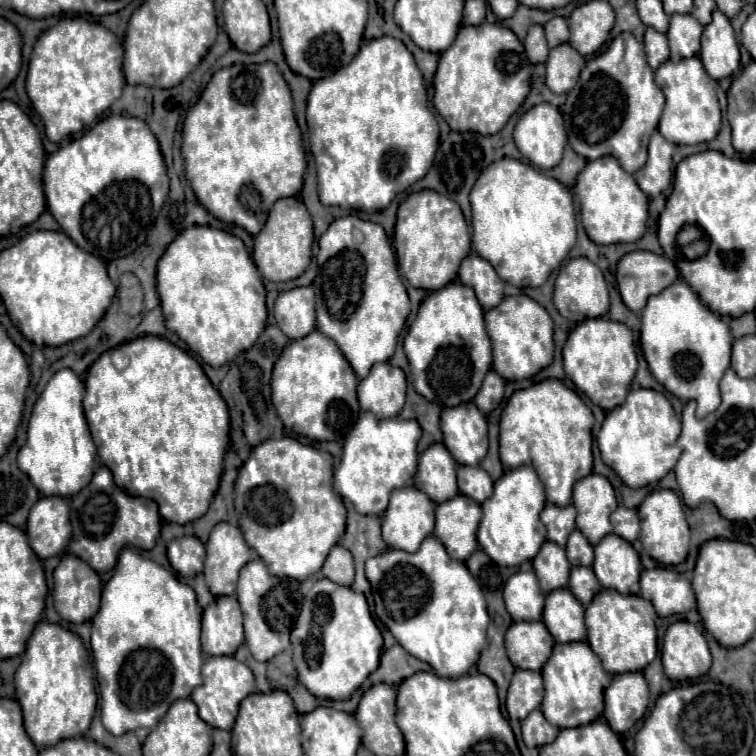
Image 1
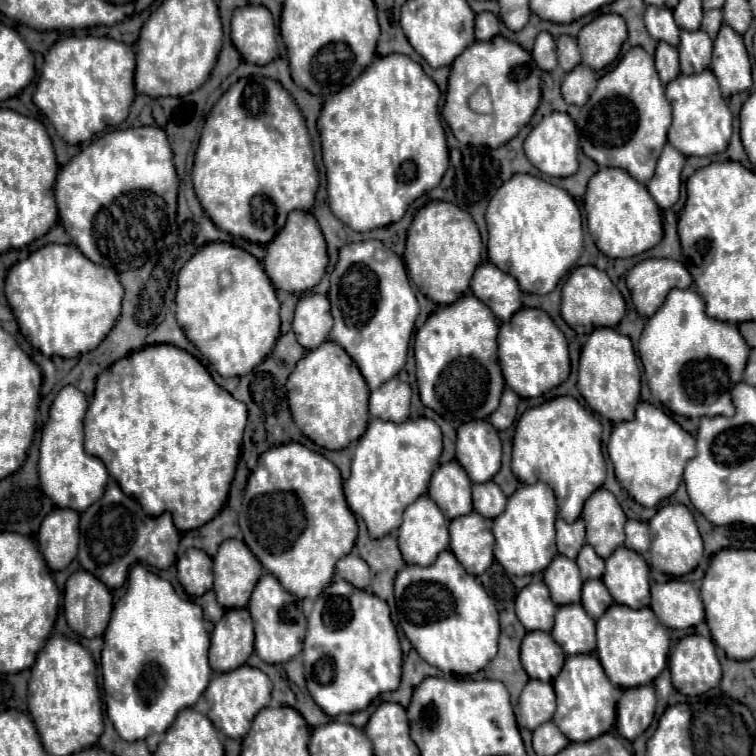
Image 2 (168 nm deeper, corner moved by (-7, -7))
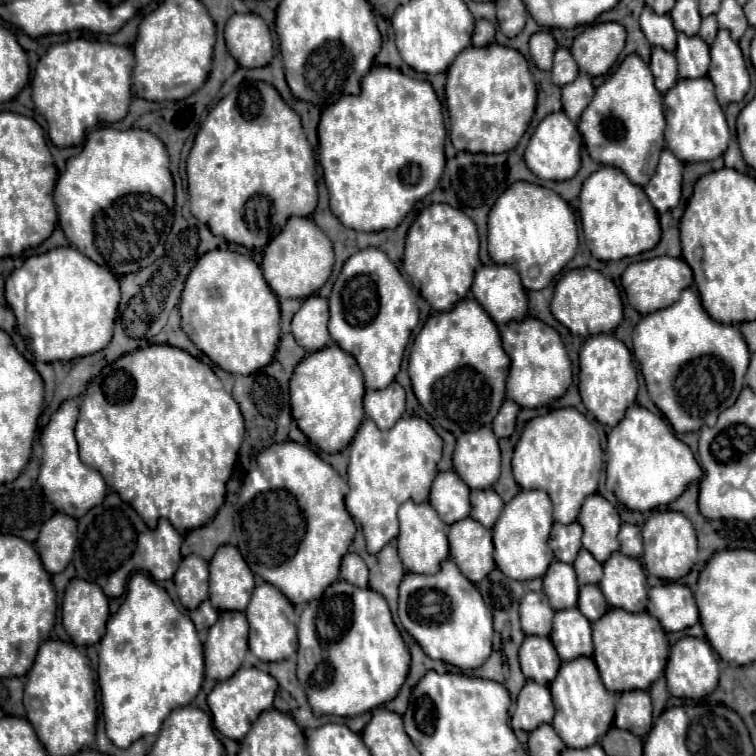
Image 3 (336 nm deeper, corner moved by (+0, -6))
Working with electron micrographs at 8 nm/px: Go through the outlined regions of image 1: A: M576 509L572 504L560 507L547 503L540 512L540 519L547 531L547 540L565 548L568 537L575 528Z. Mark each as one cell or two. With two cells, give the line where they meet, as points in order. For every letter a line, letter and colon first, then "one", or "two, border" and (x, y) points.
A: one

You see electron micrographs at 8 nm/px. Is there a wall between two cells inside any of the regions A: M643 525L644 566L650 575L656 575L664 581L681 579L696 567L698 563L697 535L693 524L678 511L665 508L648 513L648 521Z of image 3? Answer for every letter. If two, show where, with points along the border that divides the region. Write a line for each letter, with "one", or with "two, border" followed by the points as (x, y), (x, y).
A: one

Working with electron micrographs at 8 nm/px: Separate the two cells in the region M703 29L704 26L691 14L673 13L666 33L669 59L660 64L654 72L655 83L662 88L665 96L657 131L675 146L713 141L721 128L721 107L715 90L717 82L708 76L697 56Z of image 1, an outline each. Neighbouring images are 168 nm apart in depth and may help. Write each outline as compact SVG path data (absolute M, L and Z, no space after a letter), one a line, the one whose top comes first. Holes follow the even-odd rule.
M673 13L666 33L671 61L697 56L703 29L704 26L691 14Z
M699 56L680 61L664 61L654 72L655 83L662 88L665 105L657 131L675 146L697 145L713 141L720 132L722 114L716 97L717 82L702 66Z

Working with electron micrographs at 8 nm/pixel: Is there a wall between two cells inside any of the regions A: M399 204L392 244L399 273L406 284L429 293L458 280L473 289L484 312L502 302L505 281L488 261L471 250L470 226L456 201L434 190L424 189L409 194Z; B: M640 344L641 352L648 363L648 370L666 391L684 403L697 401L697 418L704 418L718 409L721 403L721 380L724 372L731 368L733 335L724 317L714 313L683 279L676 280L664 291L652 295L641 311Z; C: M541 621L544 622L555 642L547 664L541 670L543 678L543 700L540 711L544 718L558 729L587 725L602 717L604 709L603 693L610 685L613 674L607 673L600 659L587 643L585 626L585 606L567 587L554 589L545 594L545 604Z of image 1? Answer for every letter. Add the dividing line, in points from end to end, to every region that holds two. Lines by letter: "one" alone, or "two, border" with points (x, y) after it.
A: two, border (471, 250), (460, 262), (456, 273), (457, 279)
B: one
C: two, border (585, 641), (571, 640), (555, 644)

